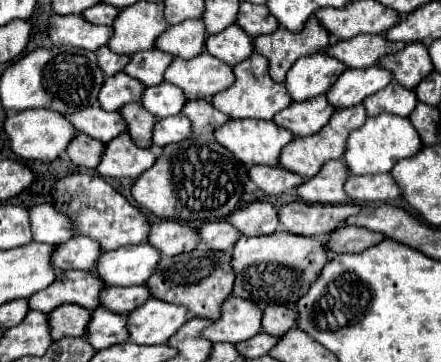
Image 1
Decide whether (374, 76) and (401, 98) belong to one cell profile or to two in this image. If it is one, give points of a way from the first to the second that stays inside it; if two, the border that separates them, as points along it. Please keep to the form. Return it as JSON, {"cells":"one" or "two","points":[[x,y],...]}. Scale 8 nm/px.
{"cells":"two","points":[[363,104],[363,101],[369,95],[384,89],[394,80]]}

